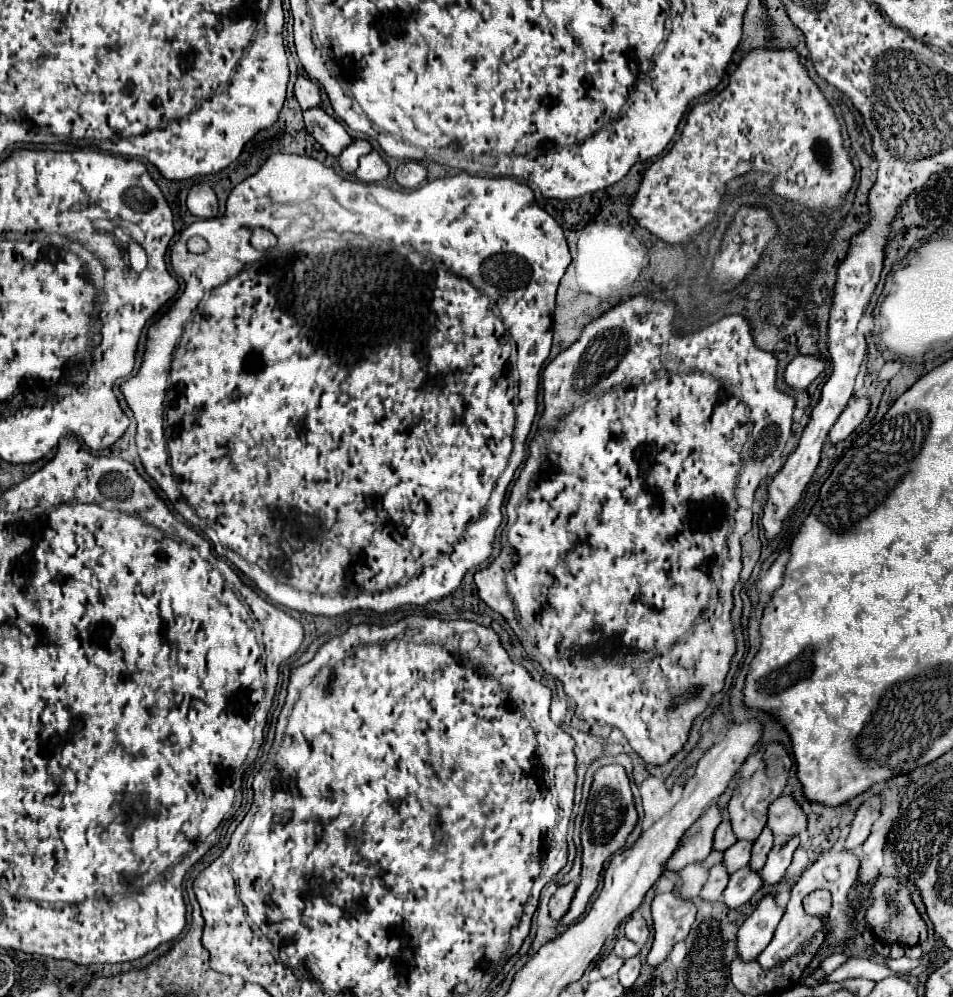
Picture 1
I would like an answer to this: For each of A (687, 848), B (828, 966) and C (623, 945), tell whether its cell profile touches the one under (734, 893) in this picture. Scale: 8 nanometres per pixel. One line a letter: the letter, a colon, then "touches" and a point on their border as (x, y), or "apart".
A: apart
B: apart
C: apart

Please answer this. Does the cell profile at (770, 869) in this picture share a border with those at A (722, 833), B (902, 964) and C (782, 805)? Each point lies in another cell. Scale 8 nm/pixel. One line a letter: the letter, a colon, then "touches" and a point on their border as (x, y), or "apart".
A: apart
B: apart
C: touches (790, 836)

